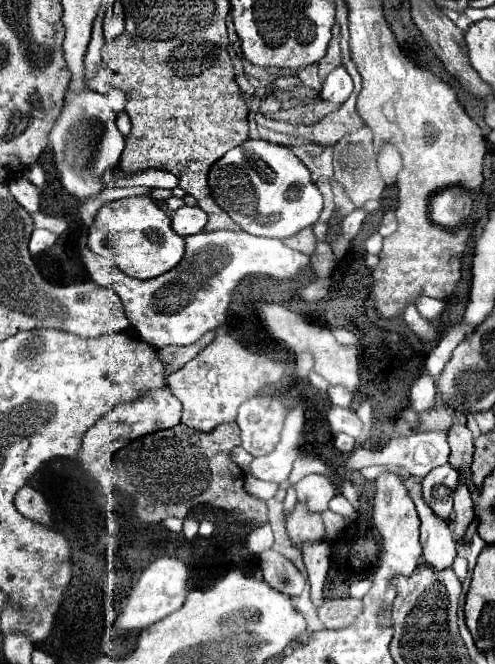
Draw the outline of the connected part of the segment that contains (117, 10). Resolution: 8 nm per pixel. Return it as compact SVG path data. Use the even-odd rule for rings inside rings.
M114 2L108 8L106 18L104 18L104 38L108 42L108 40L118 38L122 32L124 32L124 10L120 2Z

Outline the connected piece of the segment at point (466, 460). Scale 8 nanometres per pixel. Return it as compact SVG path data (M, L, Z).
M456 424L448 432L448 444L450 444L450 464L464 472L470 480L470 464L472 464L472 454L474 454L474 444L472 444L472 432L464 424Z

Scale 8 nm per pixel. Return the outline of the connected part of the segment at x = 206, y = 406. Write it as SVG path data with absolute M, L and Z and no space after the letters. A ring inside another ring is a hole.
M218 334L214 338L214 342L210 346L206 346L194 360L190 360L186 366L182 366L180 370L172 372L168 376L168 386L172 390L172 394L176 398L180 398L182 402L182 424L200 432L212 432L216 426L226 424L226 422L234 422L238 408L246 402L246 398L252 398L258 394L260 388L276 384L284 374L284 368L280 362L270 360L264 354L252 354L250 350L246 350L238 340L234 340L230 334Z

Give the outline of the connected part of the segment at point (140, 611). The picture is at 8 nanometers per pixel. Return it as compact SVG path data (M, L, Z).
M158 558L154 560L142 574L140 580L136 582L136 586L132 588L126 608L120 612L116 626L128 632L136 632L136 630L144 630L148 626L152 626L154 622L166 618L168 614L176 612L184 600L186 600L186 592L188 592L188 568L184 562L176 560L176 558Z

